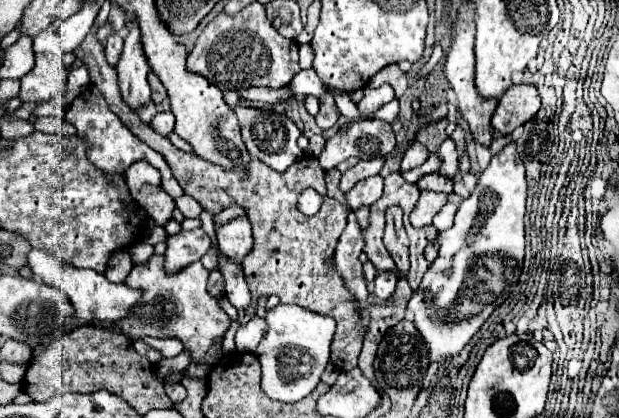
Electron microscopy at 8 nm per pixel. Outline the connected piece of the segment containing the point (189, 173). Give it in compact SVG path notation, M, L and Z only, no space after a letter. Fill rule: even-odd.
M96 28L90 30L82 46L76 50L76 56L84 60L84 64L88 66L92 84L98 86L98 90L102 90L110 110L128 126L132 134L136 134L142 142L146 142L150 148L154 148L164 156L164 160L170 164L174 172L174 178L180 182L180 186L188 196L196 198L202 204L202 208L208 210L210 214L222 212L232 202L238 202L246 208L246 216L252 224L254 245L250 253L244 256L242 266L254 302L248 312L244 310L238 312L240 324L252 318L258 296L276 294L284 304L298 304L312 312L332 316L336 320L336 332L331 343L330 362L340 370L352 370L354 366L358 366L358 354L362 348L362 330L364 330L362 316L358 314L358 310L354 310L354 298L346 294L346 288L342 286L342 280L338 278L334 266L328 266L328 260L334 256L334 248L346 226L348 208L326 194L324 184L326 172L320 168L318 160L302 156L286 172L270 170L270 166L266 166L264 162L252 160L246 176L240 172L226 172L216 164L210 164L194 154L178 150L168 138L162 138L148 124L144 124L138 118L138 114L126 110L126 104L122 102L122 98L118 98L116 68L112 68L104 58L104 48L96 40ZM306 188L314 188L320 196L324 196L322 208L314 216L304 216L298 210L298 196Z

